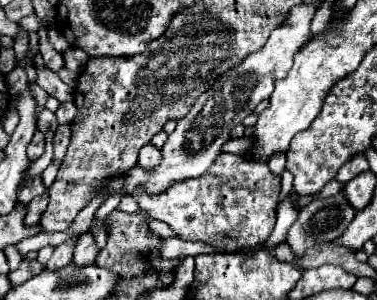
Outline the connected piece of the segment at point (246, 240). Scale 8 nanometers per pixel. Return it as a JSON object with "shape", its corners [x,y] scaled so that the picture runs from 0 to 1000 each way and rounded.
{"shape":[[[592,507],[528,593],[464,607],[427,647],[390,647],[374,620],[347,653],[390,720],[448,747],[480,800],[533,800],[565,813],[586,847],[618,847],[676,827],[714,793],[740,640],[745,587],[724,580],[698,533]]]}

